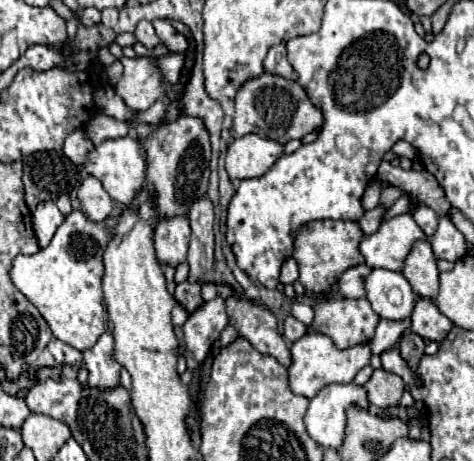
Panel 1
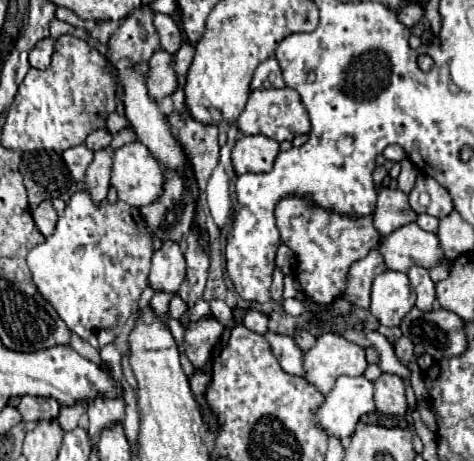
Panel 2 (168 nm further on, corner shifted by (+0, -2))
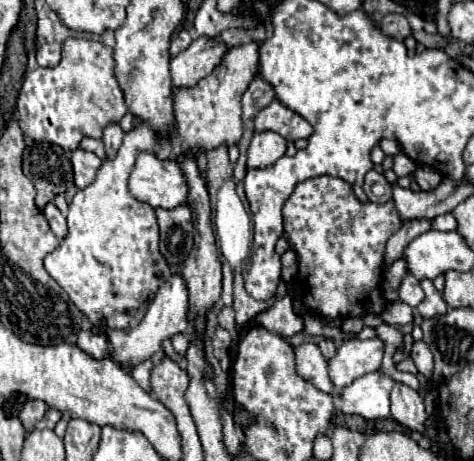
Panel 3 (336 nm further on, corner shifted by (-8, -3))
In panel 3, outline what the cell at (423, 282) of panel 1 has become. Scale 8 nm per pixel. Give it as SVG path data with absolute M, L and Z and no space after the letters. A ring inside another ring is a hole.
M422 279L422 289L426 293L424 301L418 305L418 313L422 317L436 317L436 315L444 315L448 311L448 305L442 297L442 293L434 287L434 283L430 279Z

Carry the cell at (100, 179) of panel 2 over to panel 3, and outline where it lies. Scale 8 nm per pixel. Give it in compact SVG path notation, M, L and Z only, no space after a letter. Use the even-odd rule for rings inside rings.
M108 125L108 129L104 129L104 145L106 145L106 159L114 159L120 145L124 139L124 131L120 129L120 125Z

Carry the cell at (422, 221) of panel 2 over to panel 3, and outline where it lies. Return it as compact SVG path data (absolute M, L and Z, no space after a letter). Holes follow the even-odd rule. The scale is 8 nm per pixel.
M446 213L446 215L440 215L440 217L432 219L432 229L436 229L436 231L454 231L456 229L454 215Z

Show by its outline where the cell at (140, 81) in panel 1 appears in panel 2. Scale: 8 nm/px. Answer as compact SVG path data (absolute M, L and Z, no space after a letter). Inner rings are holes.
M158 50L152 58L150 58L150 70L146 74L146 82L148 82L148 92L154 100L164 100L166 96L172 96L178 88L178 78L174 72L174 64L172 64L172 54Z

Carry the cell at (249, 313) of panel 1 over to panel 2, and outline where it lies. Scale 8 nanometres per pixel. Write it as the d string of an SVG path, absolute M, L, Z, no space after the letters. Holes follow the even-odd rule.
M266 332L266 338L272 346L274 356L278 358L282 370L286 374L294 374L294 376L304 376L304 352L298 348L298 344L294 342L294 338L286 338L274 332Z

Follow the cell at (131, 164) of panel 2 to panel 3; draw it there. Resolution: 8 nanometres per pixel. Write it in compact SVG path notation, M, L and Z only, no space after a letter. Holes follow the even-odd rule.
M140 153L132 169L128 189L132 197L150 207L174 209L186 203L188 185L174 161L158 159L154 153Z

